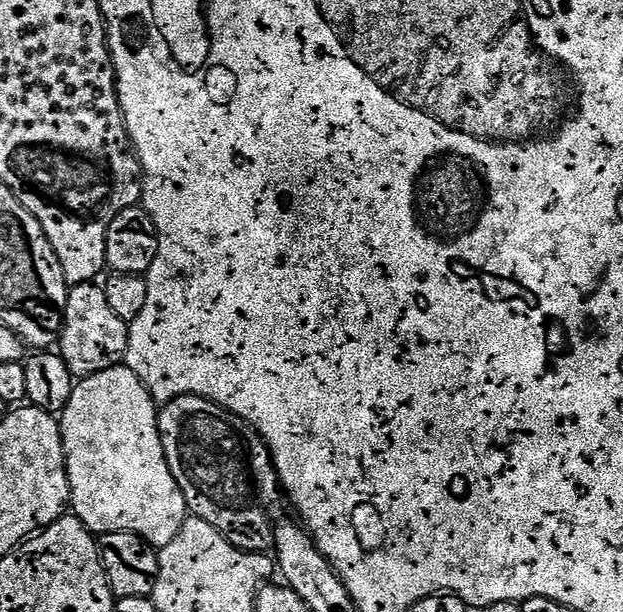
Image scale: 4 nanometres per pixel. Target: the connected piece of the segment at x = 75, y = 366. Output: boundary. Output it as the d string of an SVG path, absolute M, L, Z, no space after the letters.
M85 282L82 286L69 287L60 353L75 379L88 378L113 366L123 365L126 361L129 335L128 323L120 320L116 312L112 312L111 306L108 305L106 291L101 285Z

